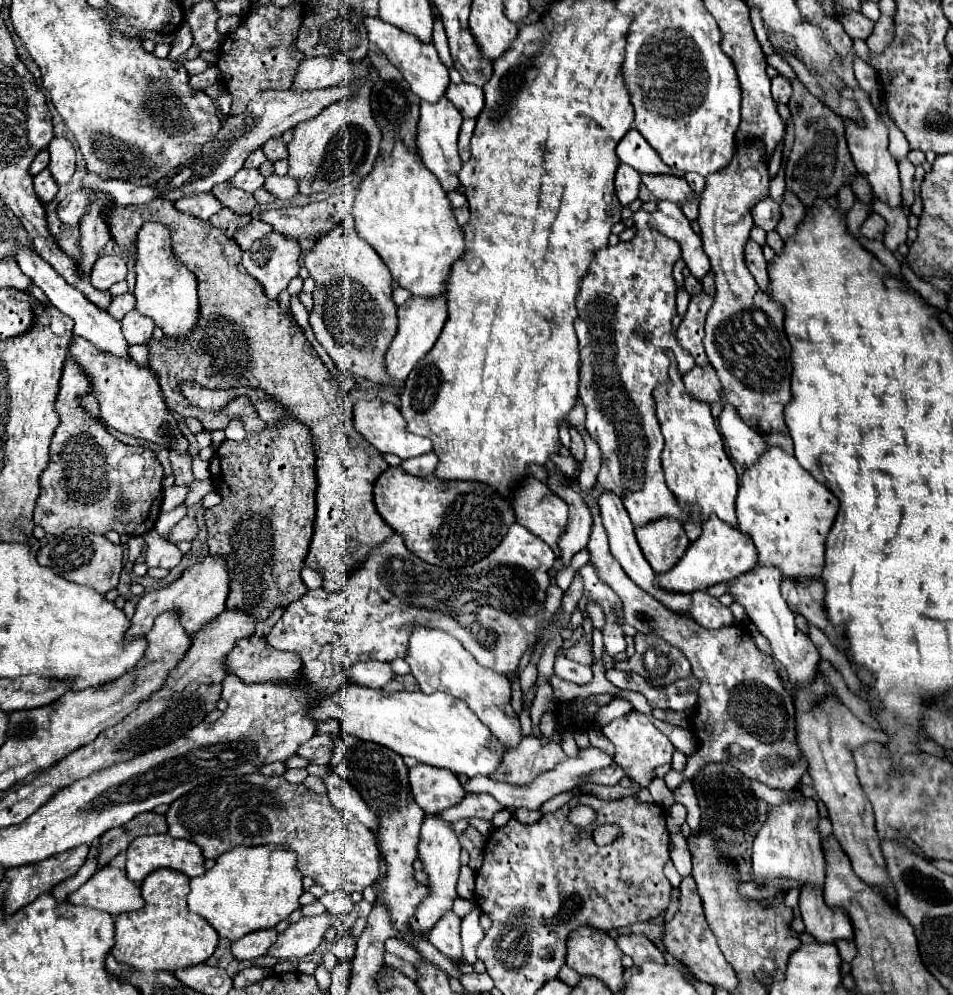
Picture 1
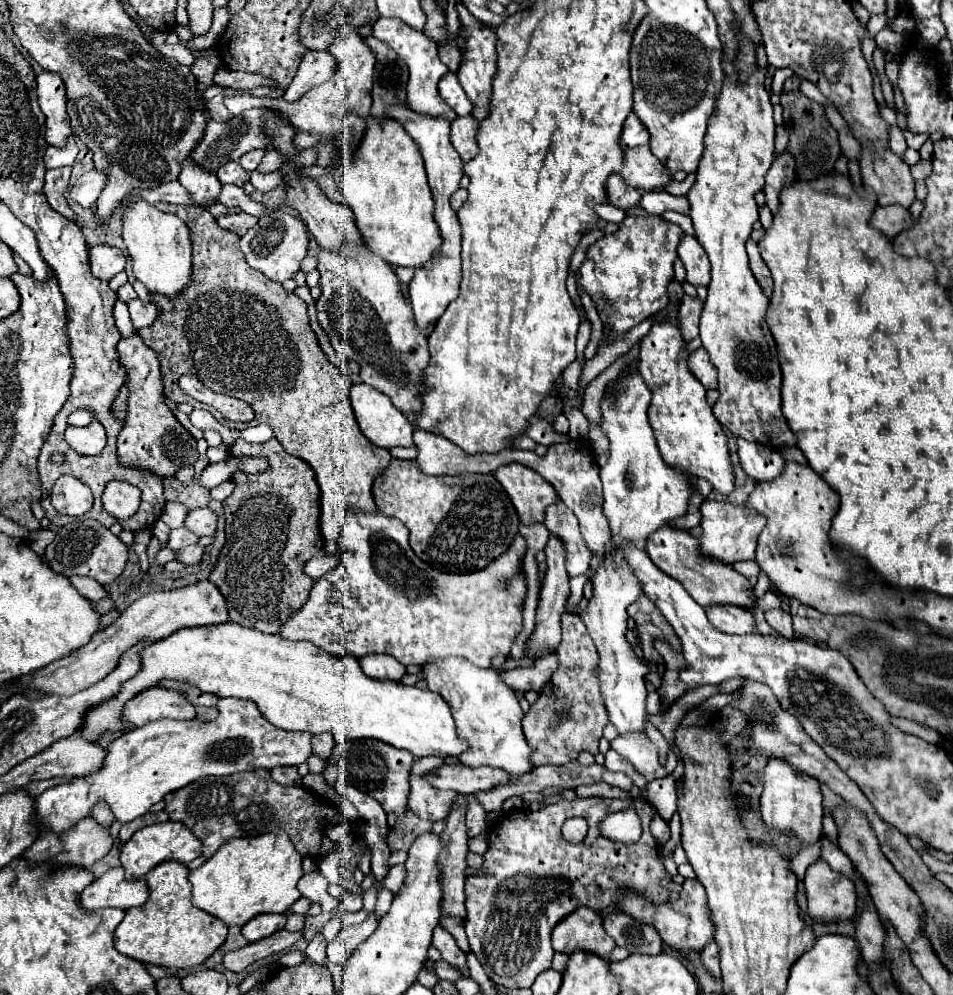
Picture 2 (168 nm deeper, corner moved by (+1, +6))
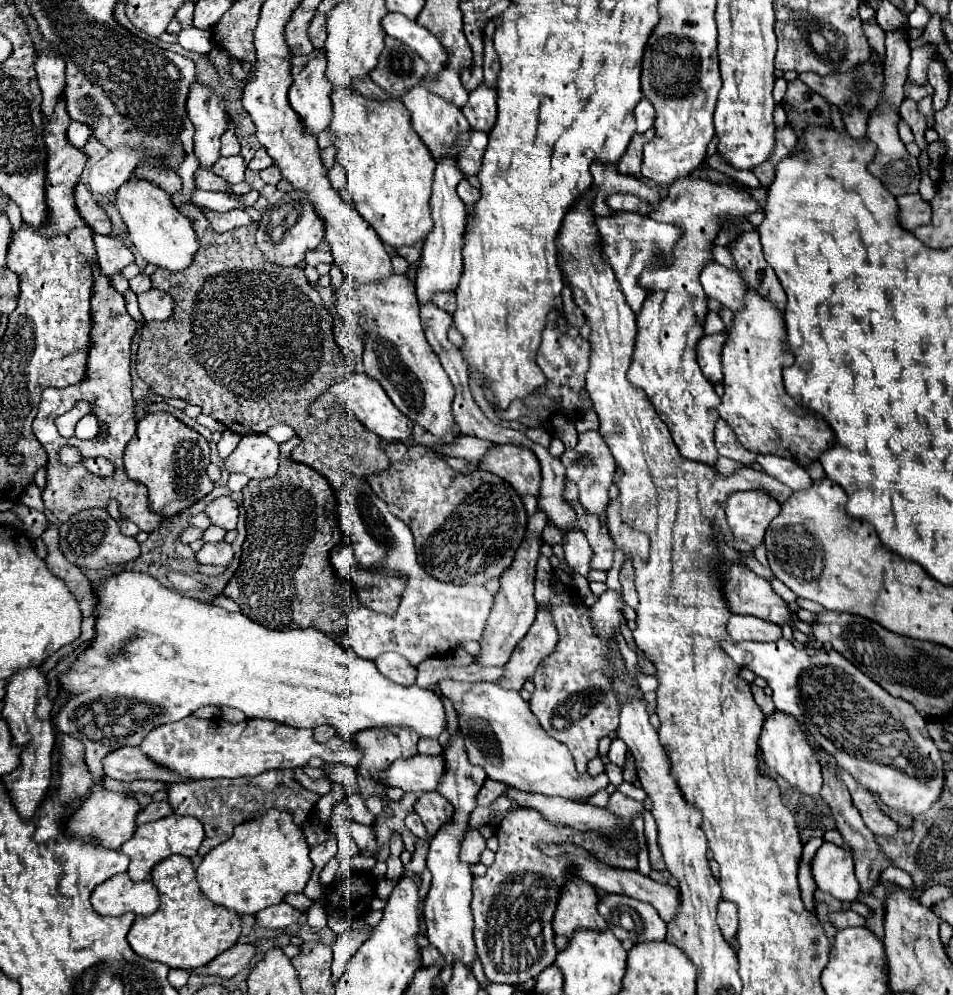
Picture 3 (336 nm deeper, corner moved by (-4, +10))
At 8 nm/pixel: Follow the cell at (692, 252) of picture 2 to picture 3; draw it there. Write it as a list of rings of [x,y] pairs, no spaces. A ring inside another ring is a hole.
[[[711,261],[701,271],[701,285],[707,297],[721,301],[725,307],[729,307],[733,313],[743,307],[743,295],[745,287],[737,273],[731,269]]]

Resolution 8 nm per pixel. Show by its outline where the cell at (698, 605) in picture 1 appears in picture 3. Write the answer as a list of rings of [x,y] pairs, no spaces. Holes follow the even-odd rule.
[[[731,613],[725,629],[733,641],[777,641],[781,637],[781,629],[775,623],[767,623],[749,615]]]

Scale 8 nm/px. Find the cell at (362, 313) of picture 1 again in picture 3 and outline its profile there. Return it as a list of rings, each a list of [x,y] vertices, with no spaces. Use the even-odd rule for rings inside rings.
[[[389,273],[387,277],[381,277],[381,281],[367,285],[355,283],[351,277],[343,277],[341,287],[333,289],[333,295],[345,329],[349,333],[357,333],[365,343],[365,373],[381,383],[393,405],[413,423],[451,443],[459,435],[451,413],[455,389],[425,339],[413,281],[407,275],[397,273]]]

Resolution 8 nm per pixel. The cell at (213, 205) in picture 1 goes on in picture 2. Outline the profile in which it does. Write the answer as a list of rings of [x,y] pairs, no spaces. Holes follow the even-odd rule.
[[[190,155],[182,163],[182,173],[178,181],[186,187],[186,191],[194,197],[200,205],[212,205],[218,201],[218,189],[222,187],[216,173],[202,169],[196,161],[190,159]]]

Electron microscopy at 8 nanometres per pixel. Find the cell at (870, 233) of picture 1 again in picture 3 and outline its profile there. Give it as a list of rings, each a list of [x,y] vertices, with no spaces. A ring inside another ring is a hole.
[[[917,193],[897,197],[899,205],[899,225],[907,231],[913,231],[919,225],[927,225],[931,221],[931,207]]]

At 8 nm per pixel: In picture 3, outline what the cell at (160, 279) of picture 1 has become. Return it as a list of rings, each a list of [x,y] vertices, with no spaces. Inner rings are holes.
[[[129,179],[117,189],[115,207],[119,209],[127,225],[131,243],[137,247],[137,251],[147,263],[159,269],[167,269],[169,273],[177,273],[191,265],[199,249],[199,239],[193,231],[191,221],[175,209],[171,197],[163,189],[143,179]]]

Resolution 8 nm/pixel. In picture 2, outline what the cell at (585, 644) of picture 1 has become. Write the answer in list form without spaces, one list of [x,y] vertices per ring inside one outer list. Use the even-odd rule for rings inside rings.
[[[562,615],[562,643],[554,655],[558,657],[558,669],[540,689],[538,701],[522,719],[526,741],[532,747],[532,763],[538,767],[564,765],[574,761],[580,751],[596,755],[598,741],[608,723],[608,713],[600,699],[600,685],[594,675],[596,649],[578,615]]]

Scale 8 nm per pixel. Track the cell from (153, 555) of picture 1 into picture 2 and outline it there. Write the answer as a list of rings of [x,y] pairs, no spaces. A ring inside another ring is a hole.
[[[190,545],[190,547],[176,551],[176,557],[178,557],[178,561],[182,561],[186,565],[196,565],[202,561],[204,551],[206,551],[206,547],[202,547],[202,545]]]

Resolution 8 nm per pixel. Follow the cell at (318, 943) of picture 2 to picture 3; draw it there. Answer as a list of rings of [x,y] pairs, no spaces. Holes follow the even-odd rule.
[[[317,901],[311,905],[311,909],[307,911],[307,915],[309,915],[309,919],[307,919],[309,927],[313,927],[313,929],[317,929],[317,931],[327,927],[327,911],[325,911],[325,907],[319,905]]]

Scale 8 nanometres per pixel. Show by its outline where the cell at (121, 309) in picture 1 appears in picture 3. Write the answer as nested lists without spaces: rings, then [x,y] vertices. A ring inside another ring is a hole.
[[[139,273],[137,277],[133,277],[131,281],[129,281],[129,287],[131,287],[131,291],[133,293],[143,293],[143,291],[149,291],[151,289],[151,279],[145,275],[145,273]]]

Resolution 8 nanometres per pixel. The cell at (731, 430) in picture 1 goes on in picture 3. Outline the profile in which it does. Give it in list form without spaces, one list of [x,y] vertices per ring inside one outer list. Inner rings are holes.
[[[759,453],[757,455],[757,463],[763,467],[763,471],[775,479],[779,479],[781,483],[785,483],[787,487],[791,487],[793,491],[799,489],[807,489],[811,485],[811,477],[807,475],[807,471],[791,461],[791,459],[783,459],[779,455],[765,455]]]

